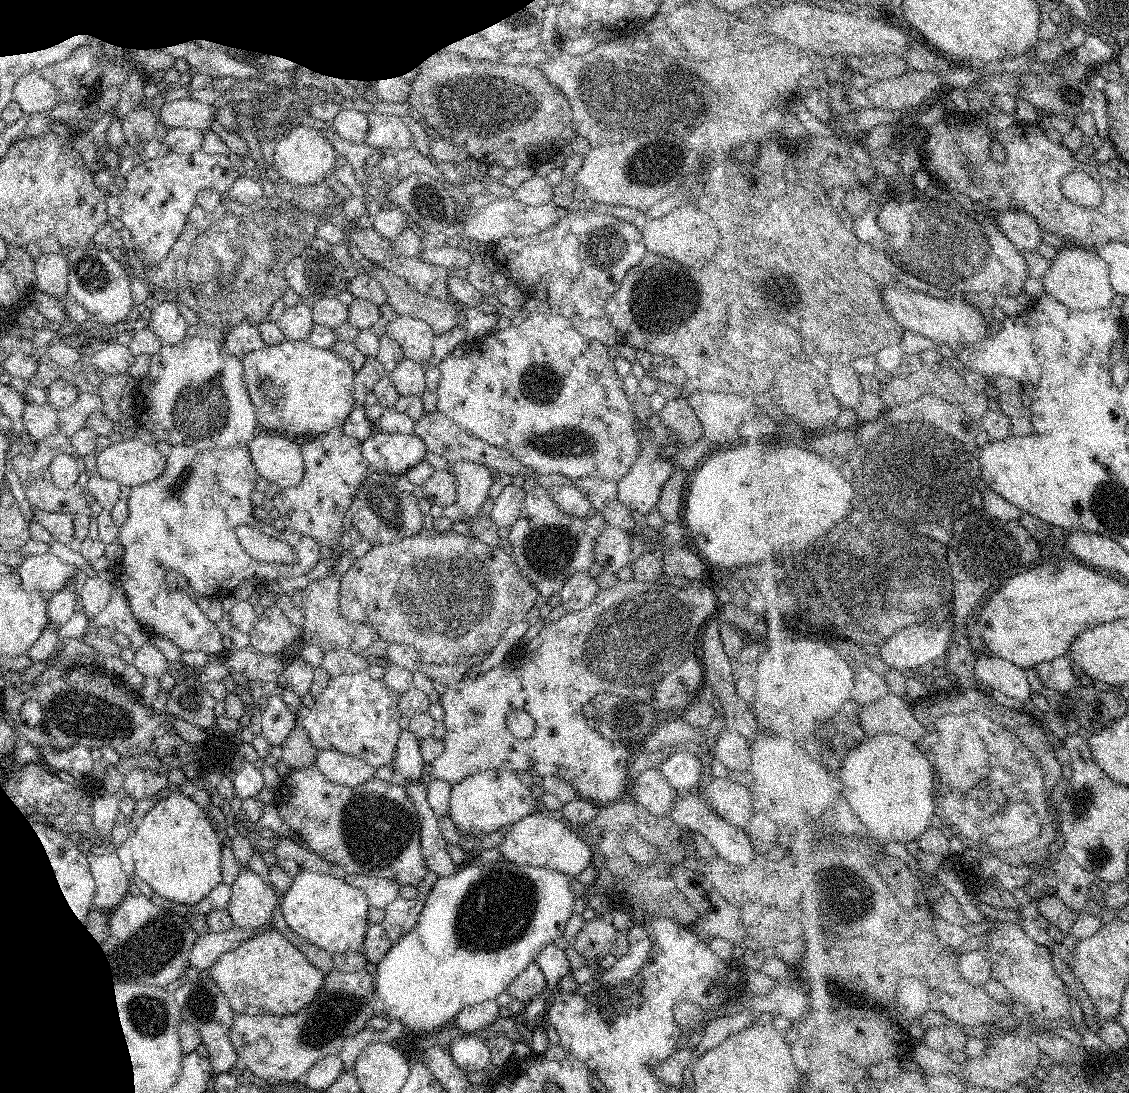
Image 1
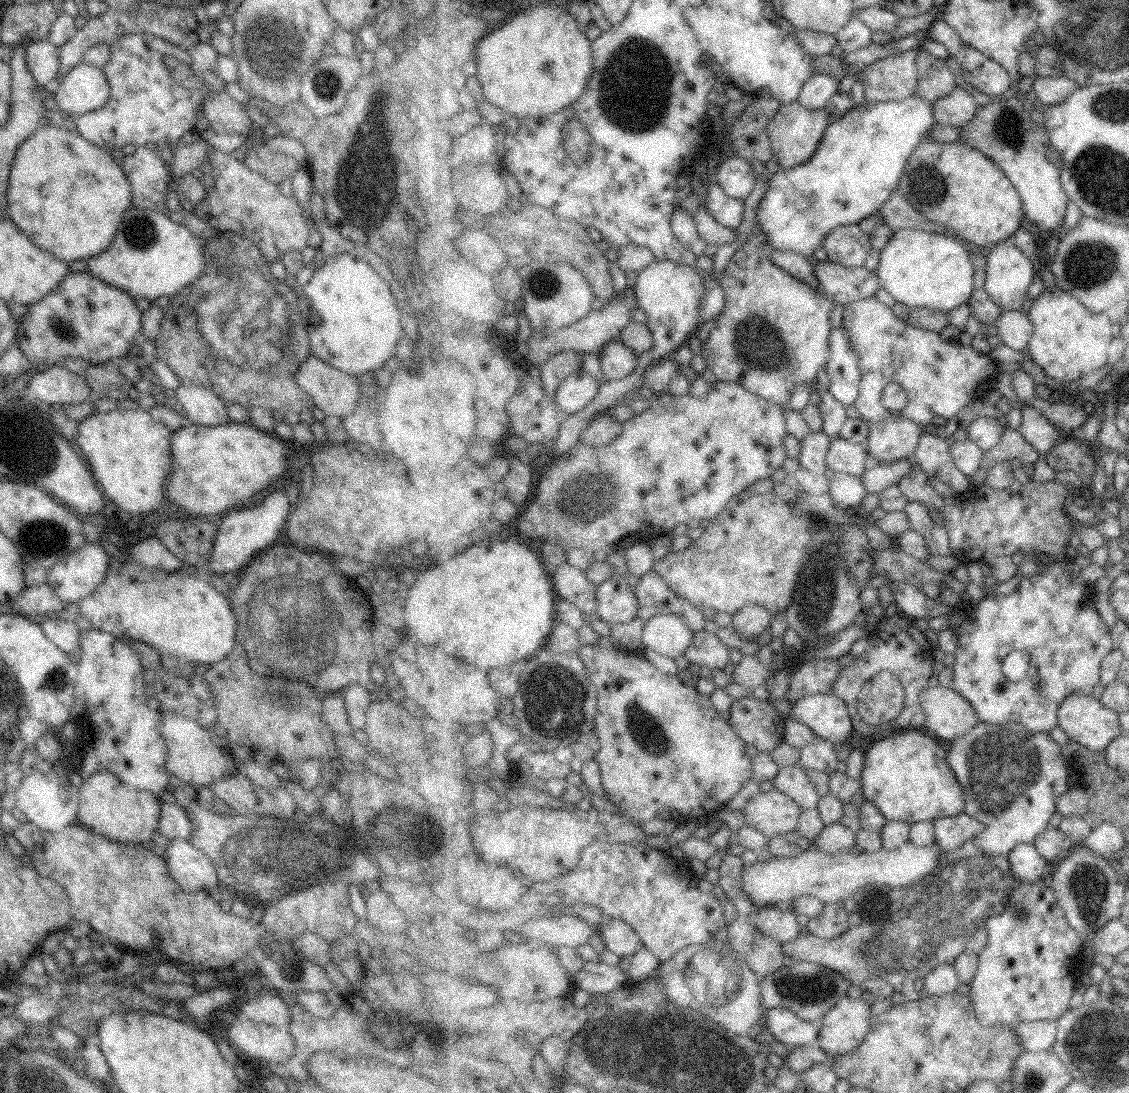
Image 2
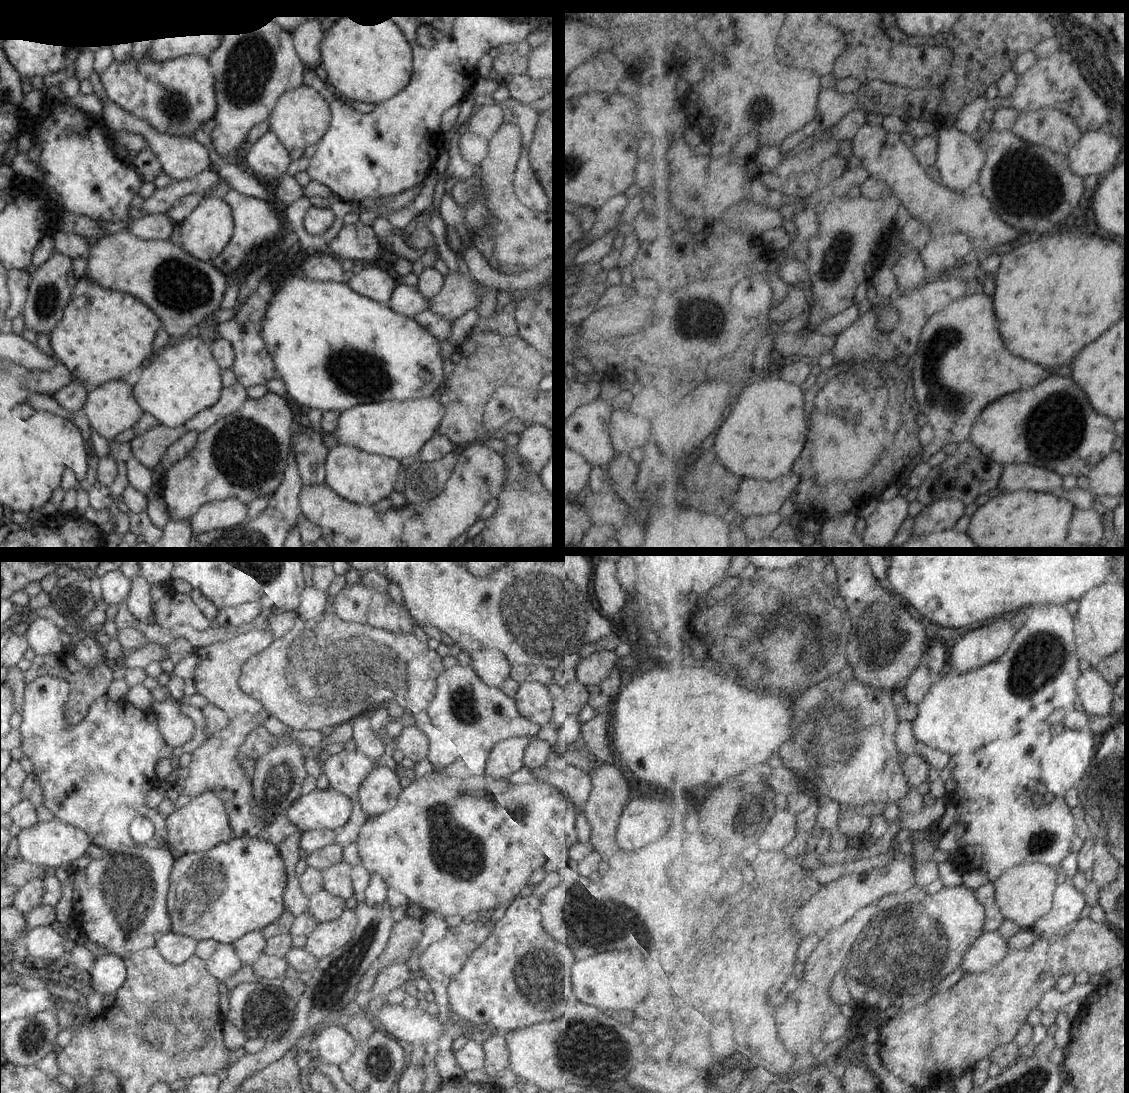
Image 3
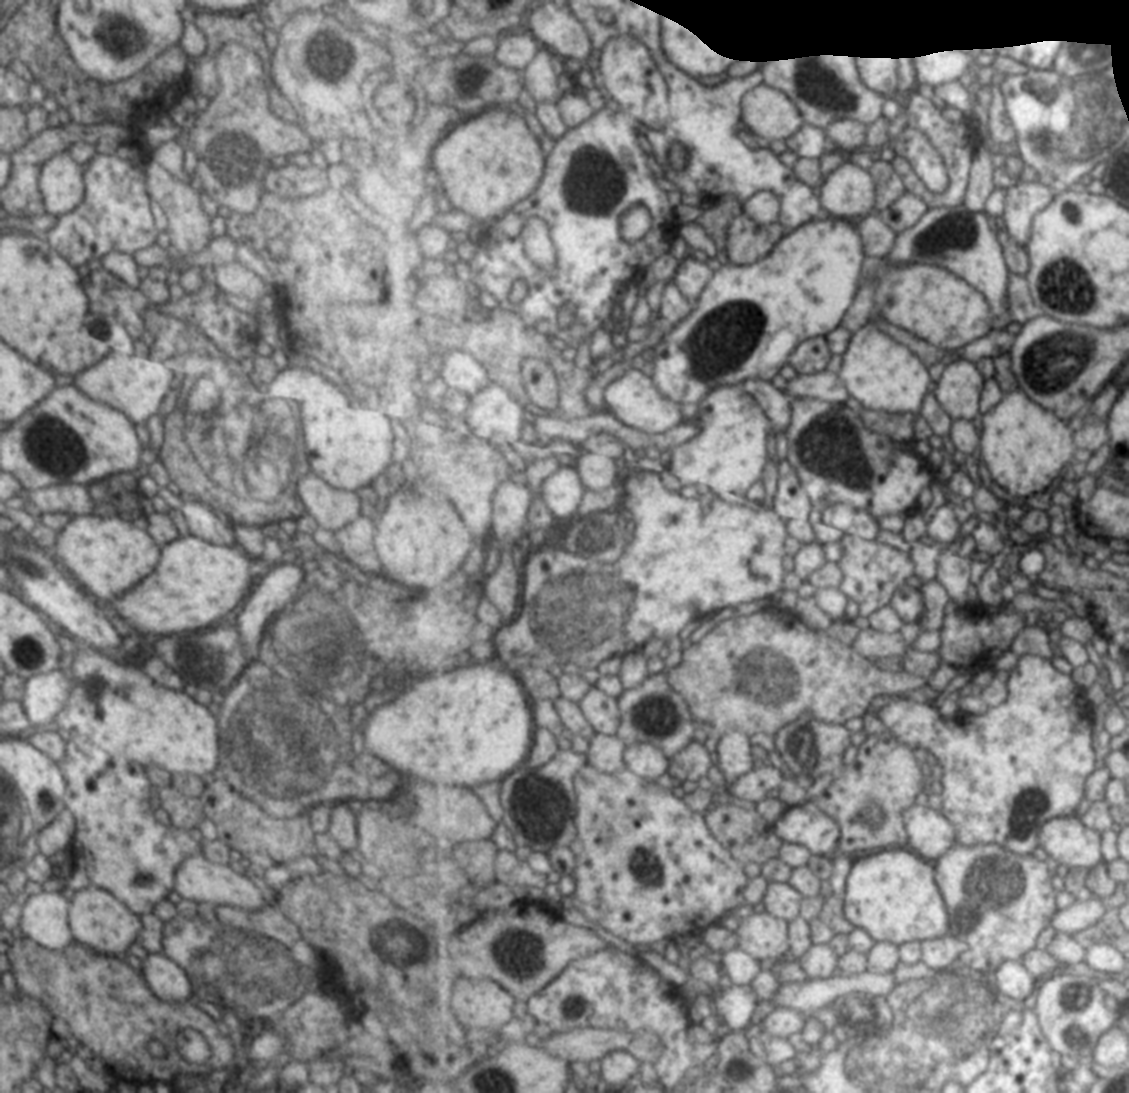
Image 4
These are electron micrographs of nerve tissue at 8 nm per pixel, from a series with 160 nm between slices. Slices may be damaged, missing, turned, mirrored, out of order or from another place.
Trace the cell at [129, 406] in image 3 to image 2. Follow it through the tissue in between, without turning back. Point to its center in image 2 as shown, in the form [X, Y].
[1010, 273]

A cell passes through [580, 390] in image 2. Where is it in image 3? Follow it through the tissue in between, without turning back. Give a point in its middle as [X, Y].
[570, 473]

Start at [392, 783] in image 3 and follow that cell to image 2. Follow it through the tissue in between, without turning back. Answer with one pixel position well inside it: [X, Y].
[754, 620]

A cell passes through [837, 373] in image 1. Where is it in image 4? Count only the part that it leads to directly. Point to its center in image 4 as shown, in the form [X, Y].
[341, 830]

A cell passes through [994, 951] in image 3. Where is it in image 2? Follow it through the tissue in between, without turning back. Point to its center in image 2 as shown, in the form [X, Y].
[186, 865]

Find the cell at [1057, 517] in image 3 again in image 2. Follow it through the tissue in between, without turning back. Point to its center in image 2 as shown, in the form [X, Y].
[130, 455]

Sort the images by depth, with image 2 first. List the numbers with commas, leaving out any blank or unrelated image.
2, 4, 1, 3

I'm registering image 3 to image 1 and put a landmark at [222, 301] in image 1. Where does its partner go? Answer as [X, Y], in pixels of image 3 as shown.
[156, 987]

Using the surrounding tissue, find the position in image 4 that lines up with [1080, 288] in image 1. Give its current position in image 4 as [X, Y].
[97, 910]

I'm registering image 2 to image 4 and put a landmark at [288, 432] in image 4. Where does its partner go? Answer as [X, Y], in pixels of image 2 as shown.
[293, 318]

